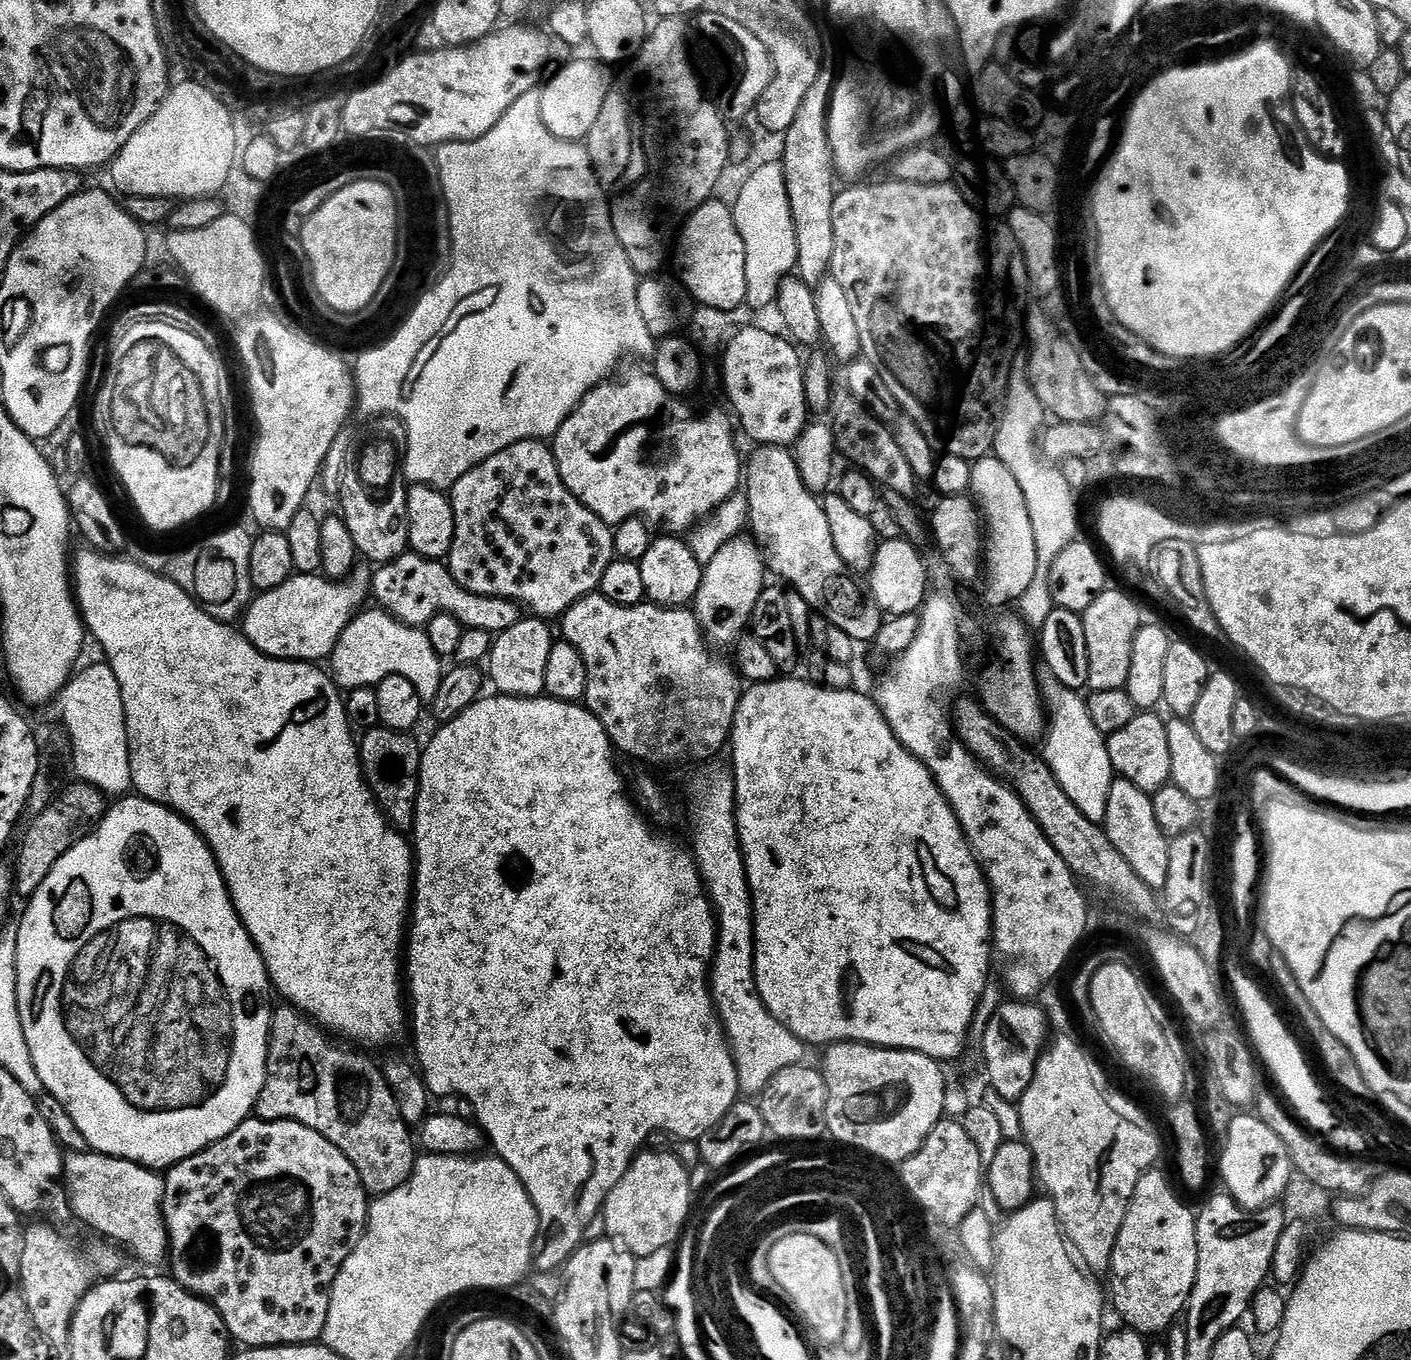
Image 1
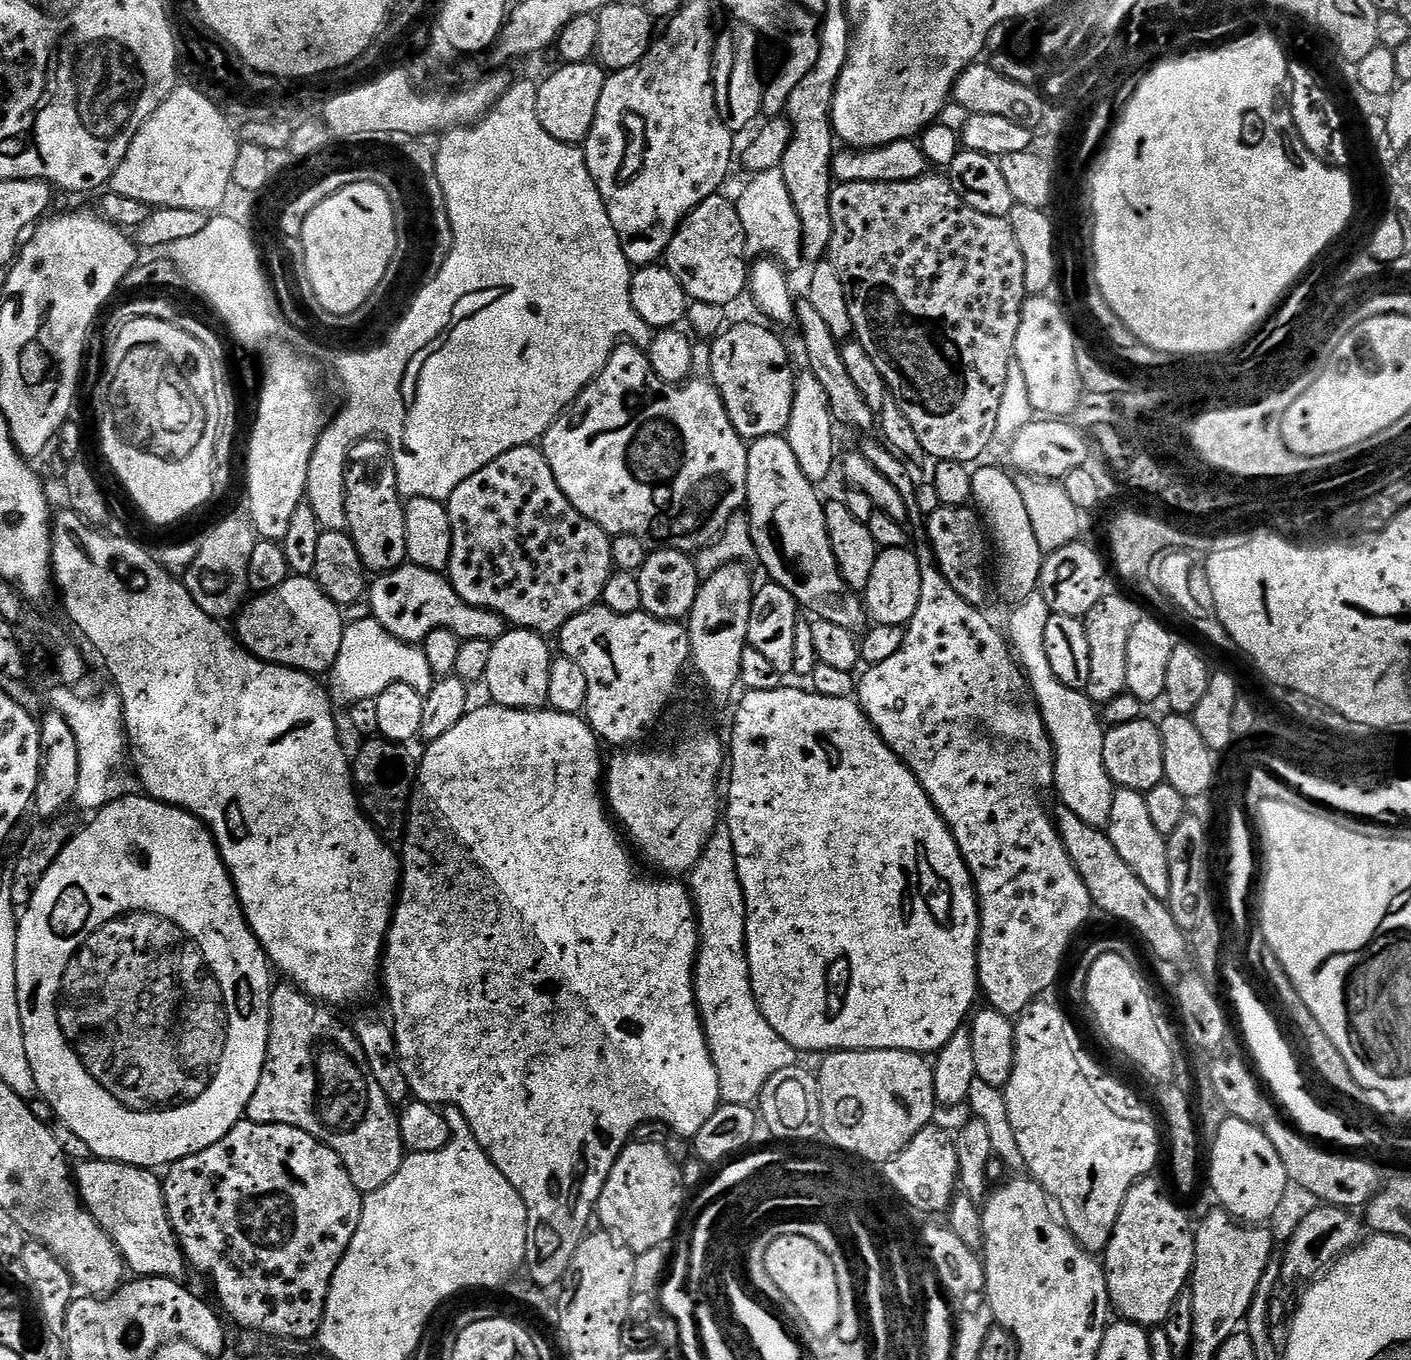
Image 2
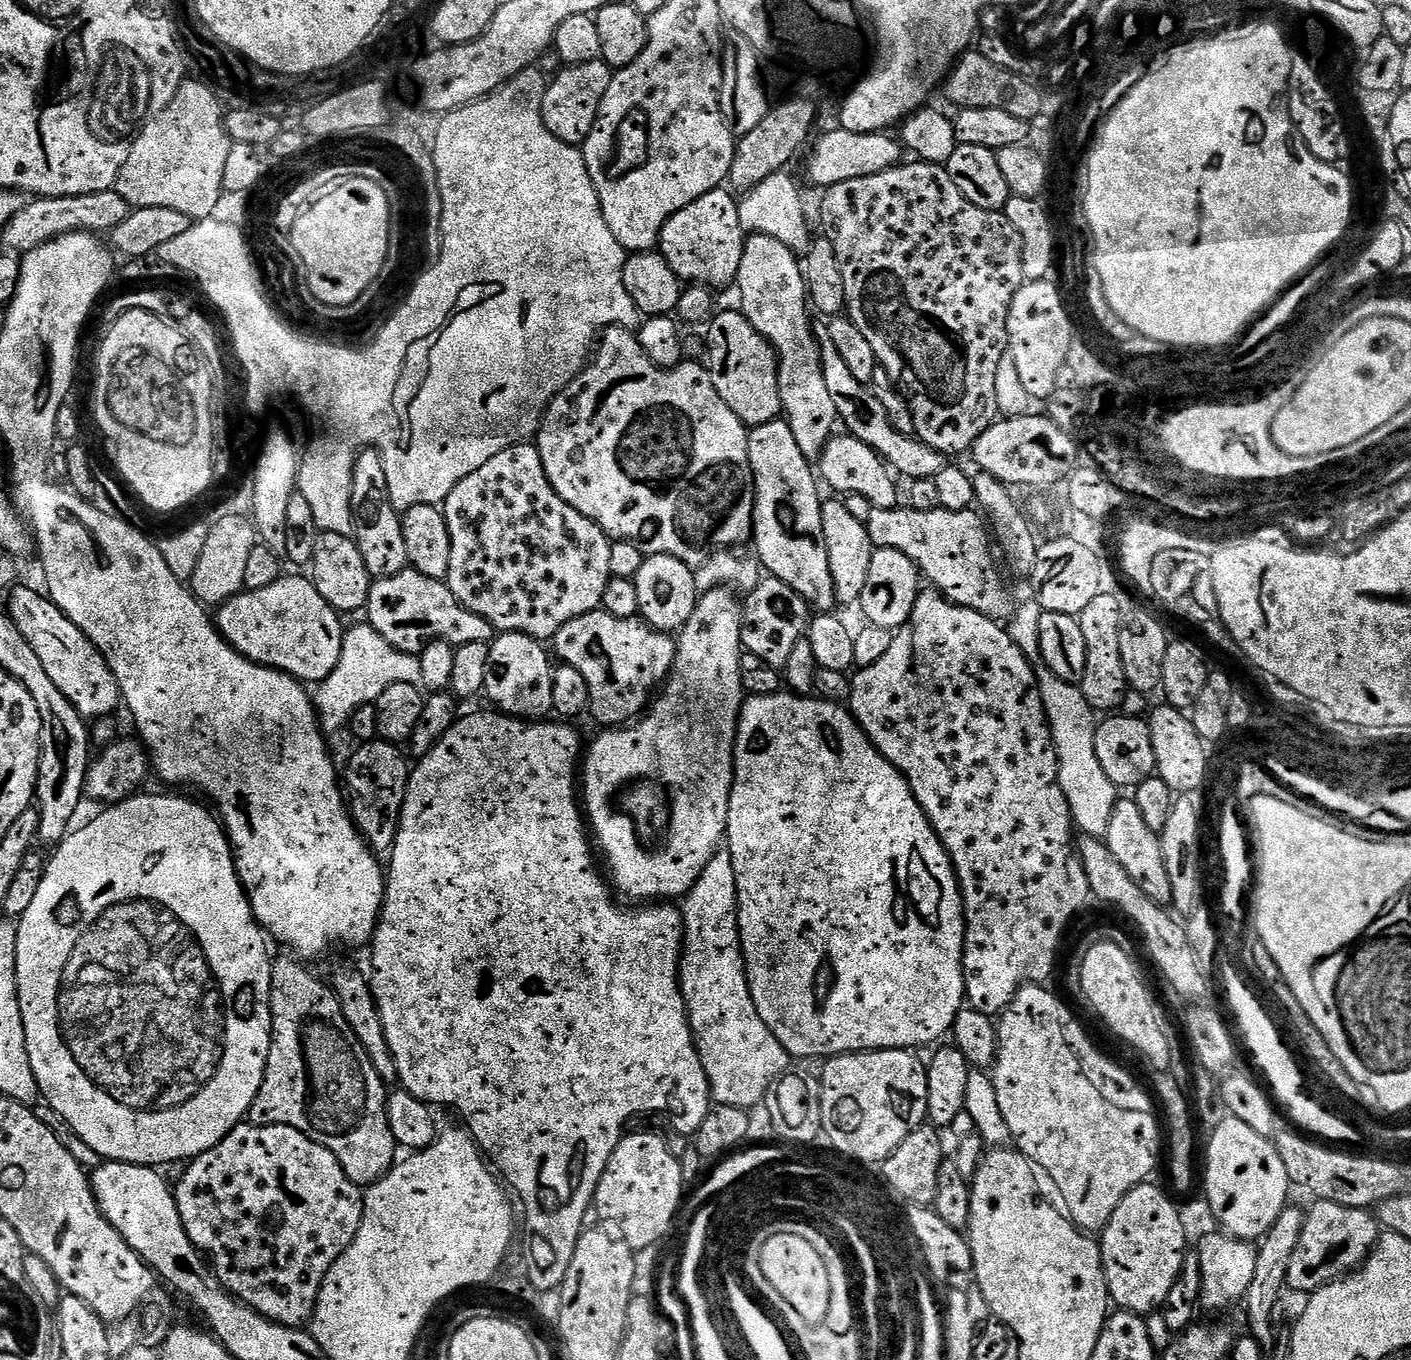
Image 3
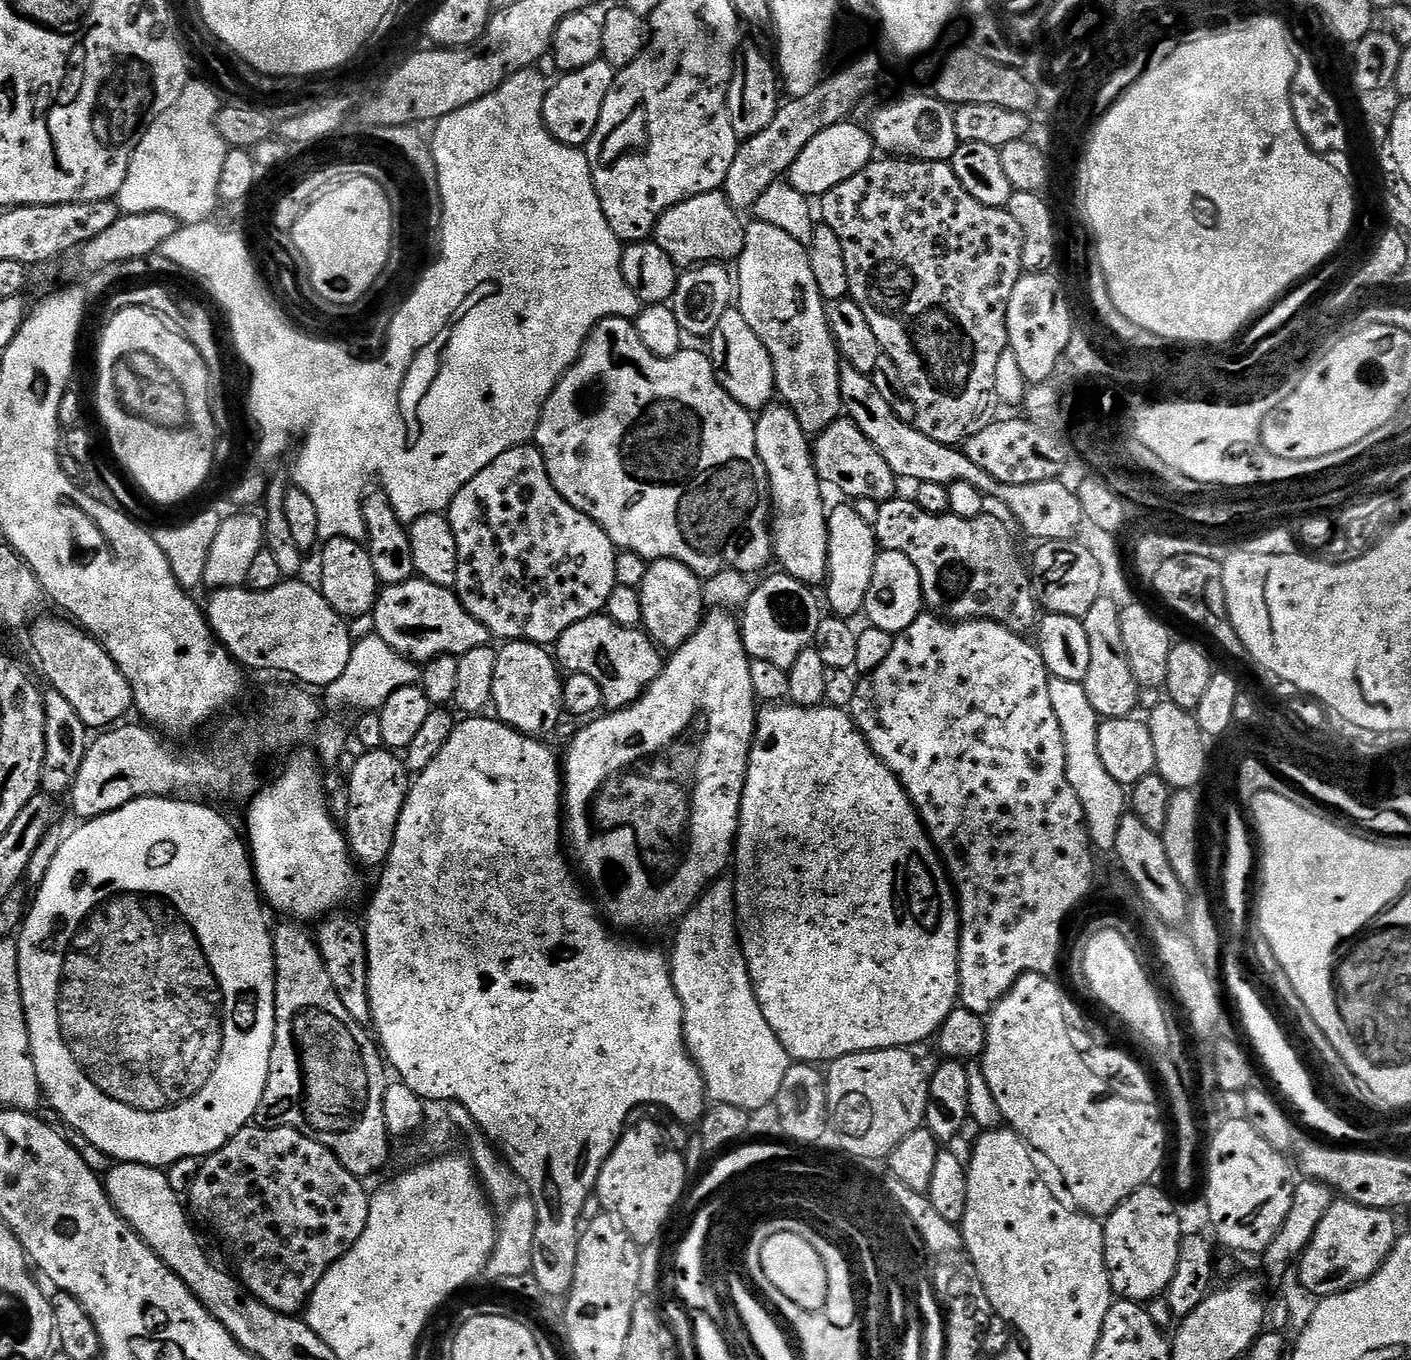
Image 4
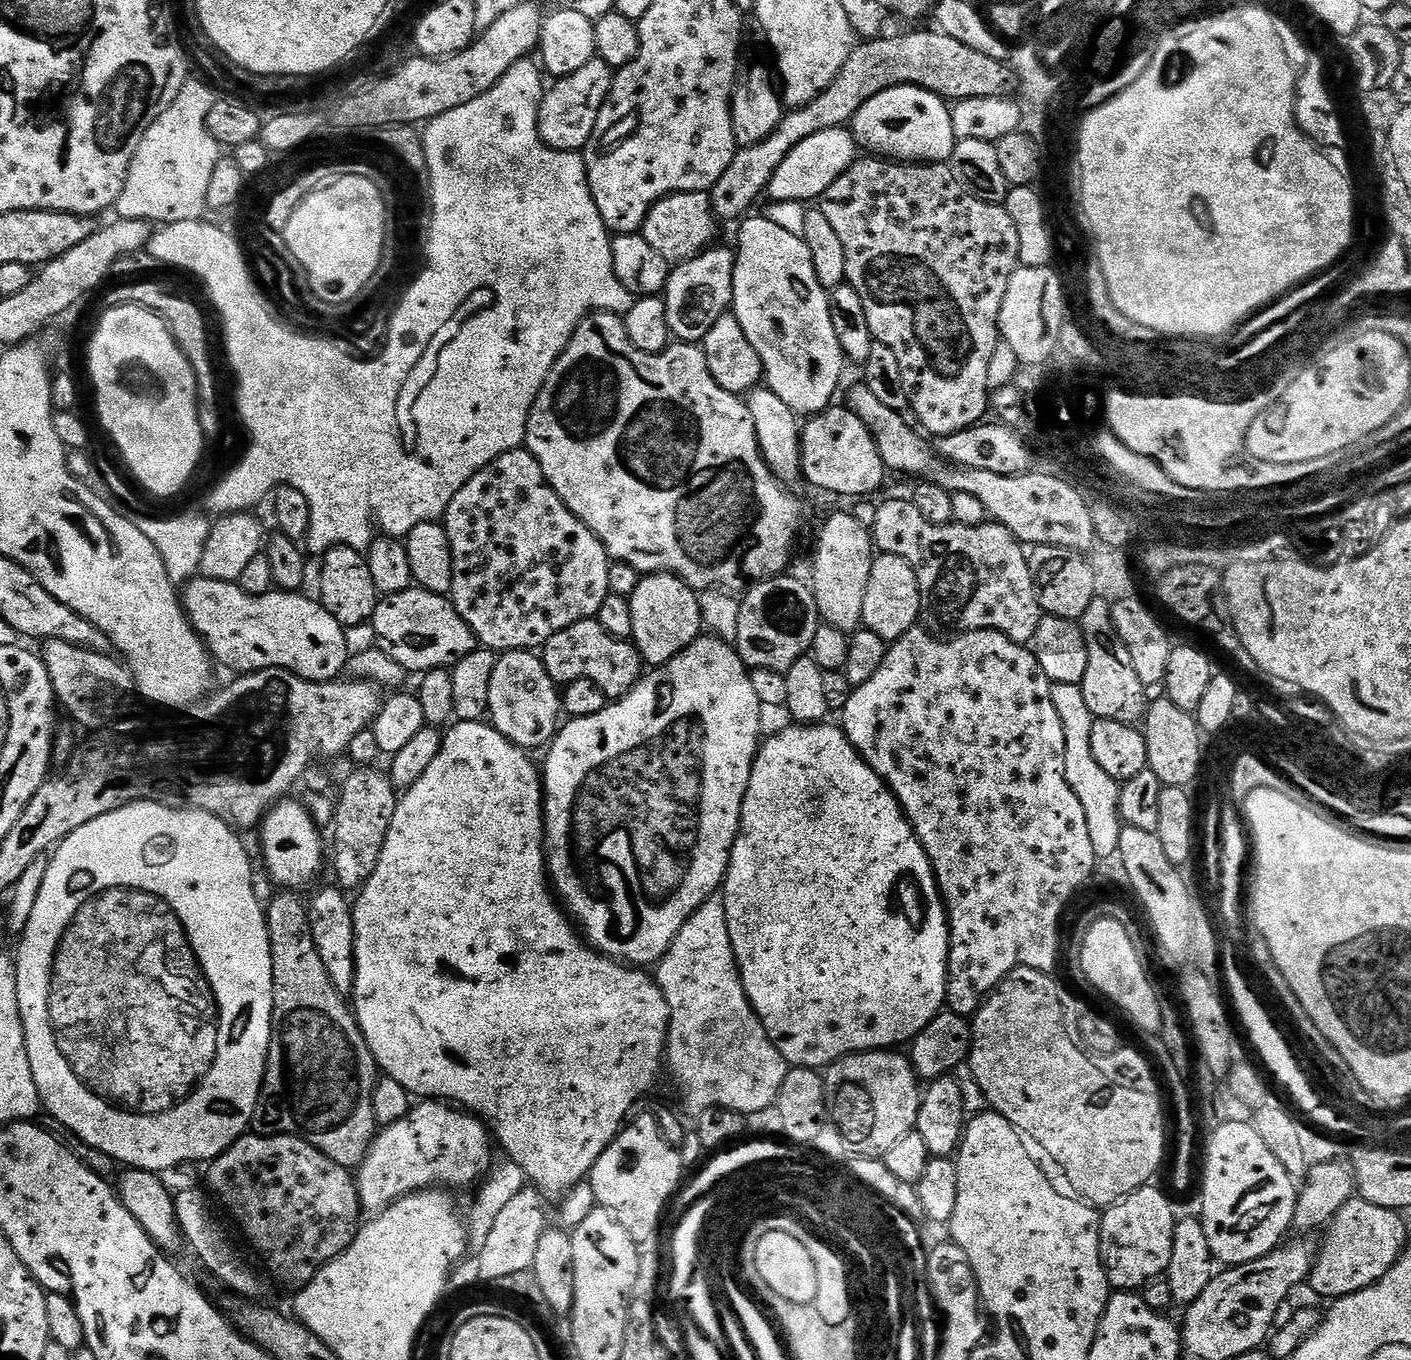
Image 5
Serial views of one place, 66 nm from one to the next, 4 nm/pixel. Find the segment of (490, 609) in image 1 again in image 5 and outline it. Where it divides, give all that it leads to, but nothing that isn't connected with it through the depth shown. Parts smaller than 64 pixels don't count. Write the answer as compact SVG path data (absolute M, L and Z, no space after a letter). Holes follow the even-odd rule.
M419 586L383 597L377 603L370 623L377 632L377 641L385 640L389 644L389 658L398 662L408 674L423 674L435 668L451 669L478 647L475 632L460 617L451 599Z

